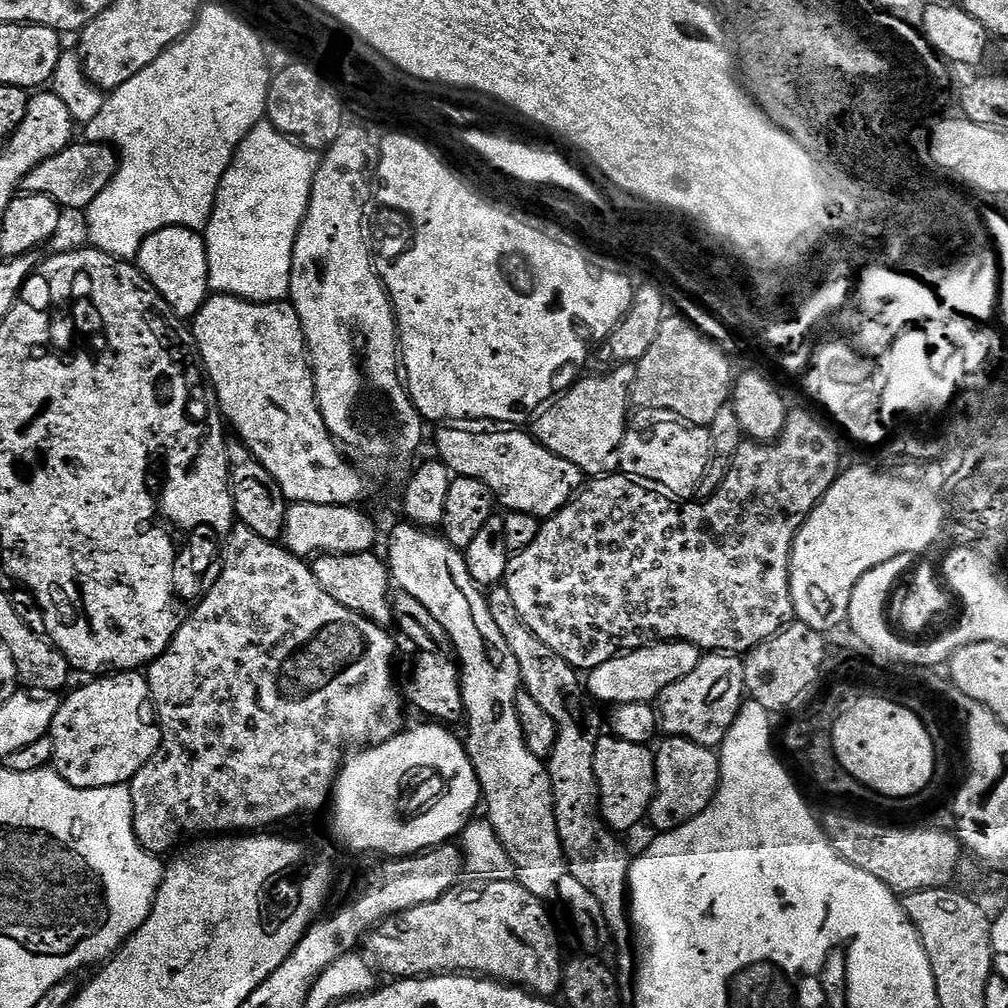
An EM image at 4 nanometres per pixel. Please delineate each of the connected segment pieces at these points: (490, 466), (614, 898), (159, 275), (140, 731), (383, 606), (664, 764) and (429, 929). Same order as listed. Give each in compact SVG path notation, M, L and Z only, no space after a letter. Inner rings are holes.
M464 426L441 428L444 429L436 436L435 452L440 463L456 476L478 478L478 482L486 482L497 505L508 512L550 517L577 495L581 487L582 473L578 466L543 448L535 436L527 431L467 432Z
M496 586L487 593L490 614L494 614L494 622L498 630L502 630L502 638L506 638L506 646L514 650L514 658L518 658L518 670L520 671L520 682L523 691L538 702L538 706L546 712L556 727L556 741L554 750L546 761L548 773L552 782L552 789L556 798L556 825L558 826L558 838L562 842L564 851L564 863L567 875L578 878L594 898L598 898L598 903L602 905L602 914L606 914L606 926L610 933L610 940L613 945L624 948L634 936L634 929L630 923L630 893L628 890L628 872L632 869L632 860L628 852L624 849L624 844L619 835L609 828L608 824L600 814L600 791L598 790L598 778L594 774L594 750L596 740L588 733L588 728L584 725L584 700L582 695L582 676L577 669L571 668L566 662L566 658L558 658L546 642L542 642L533 634L530 629L522 622L518 610L514 607L513 600L510 599L510 590L503 586Z
M163 228L150 234L150 238L146 238L140 247L138 267L147 280L162 294L164 301L182 318L195 317L196 311L202 307L210 295L208 245L204 243L203 235L199 231L190 228Z
M129 670L104 674L89 680L92 681L82 685L81 688L73 687L61 699L58 714L54 714L50 733L51 767L67 784L75 788L127 785L138 774L138 770L142 770L142 766L146 766L146 762L154 758L160 745L160 725L156 718L156 705L152 702L148 677L143 671Z
M375 551L358 554L320 554L311 561L310 567L314 578L318 578L318 586L334 602L346 606L354 614L362 614L370 622L380 628L391 629L394 624L392 616L392 595L394 581L383 559L376 557Z
M670 736L663 742L660 752L658 748L655 753L656 793L647 814L657 833L673 832L675 828L698 818L698 814L710 806L720 788L720 757L713 749L681 736Z
M515 879L472 883L476 884L457 886L451 892L442 894L442 898L426 902L426 906L414 906L414 910L406 910L385 920L366 940L371 963L383 975L385 972L388 978L475 974L522 988L533 996L555 997L555 992L557 995L561 991L564 982L566 956L560 953L560 936L552 925L549 905L530 894L530 890L526 890Z

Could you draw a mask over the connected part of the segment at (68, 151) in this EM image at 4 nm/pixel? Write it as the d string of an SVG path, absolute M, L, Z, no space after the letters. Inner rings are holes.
M73 142L24 175L22 188L25 193L33 192L54 198L59 202L61 209L87 210L94 202L94 198L98 198L98 194L102 194L102 190L110 186L117 167L118 153L113 145Z

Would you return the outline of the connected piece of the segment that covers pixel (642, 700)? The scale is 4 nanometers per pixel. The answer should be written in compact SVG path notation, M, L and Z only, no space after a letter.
M665 640L654 644L645 644L642 648L631 649L602 666L591 669L586 676L586 692L600 704L652 704L666 686L686 678L694 666L698 666L701 649L681 640Z

